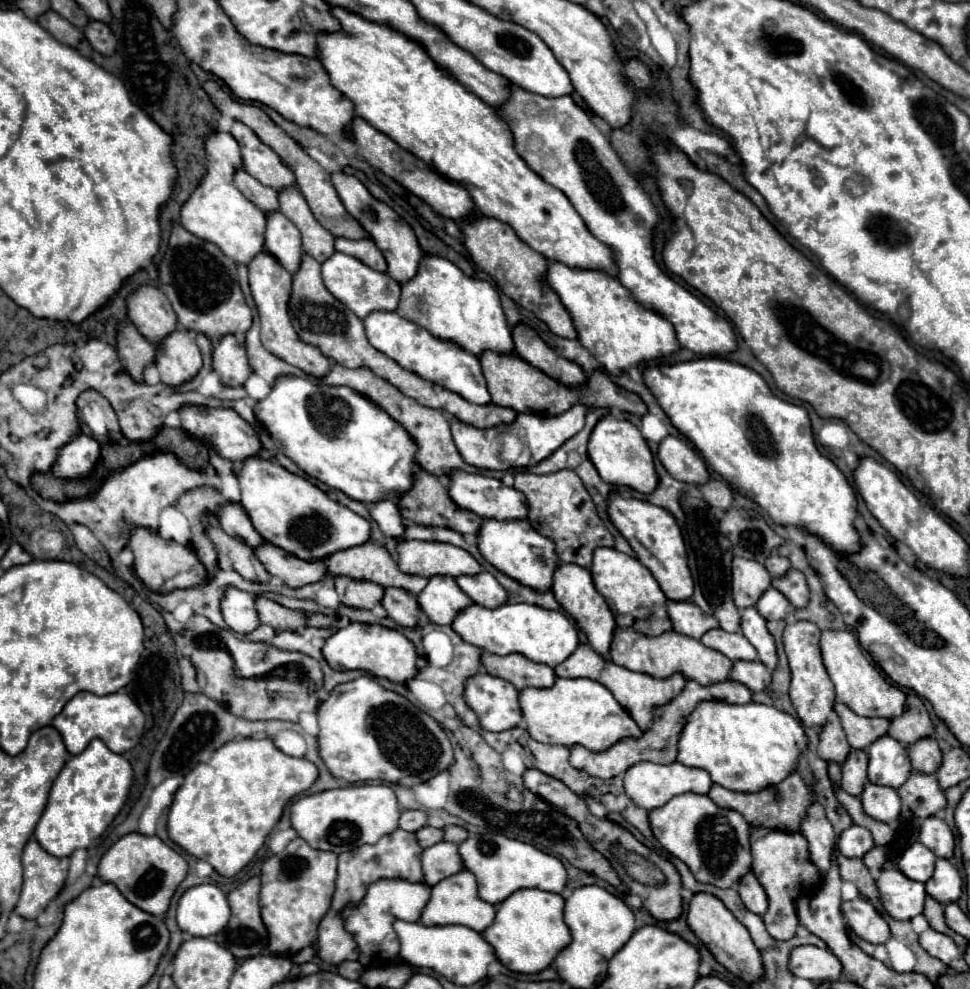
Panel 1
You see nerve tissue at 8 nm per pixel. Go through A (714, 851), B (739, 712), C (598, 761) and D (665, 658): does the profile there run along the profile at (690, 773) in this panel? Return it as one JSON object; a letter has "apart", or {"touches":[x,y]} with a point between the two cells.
{"A":{"touches":[674,796]},"B":{"touches":[696,767]},"C":{"touches":[649,760]},"D":"apart"}

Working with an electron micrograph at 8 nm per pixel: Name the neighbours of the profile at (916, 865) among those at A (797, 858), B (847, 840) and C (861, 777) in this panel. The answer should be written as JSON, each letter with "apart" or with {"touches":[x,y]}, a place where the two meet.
{"A":"apart","B":"apart","C":"apart"}

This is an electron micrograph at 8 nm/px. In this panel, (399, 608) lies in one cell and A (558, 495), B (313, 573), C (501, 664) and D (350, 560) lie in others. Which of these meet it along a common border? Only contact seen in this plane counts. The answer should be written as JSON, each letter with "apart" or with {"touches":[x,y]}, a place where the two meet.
{"A":"apart","B":"apart","C":"apart","D":{"touches":[401,588]}}

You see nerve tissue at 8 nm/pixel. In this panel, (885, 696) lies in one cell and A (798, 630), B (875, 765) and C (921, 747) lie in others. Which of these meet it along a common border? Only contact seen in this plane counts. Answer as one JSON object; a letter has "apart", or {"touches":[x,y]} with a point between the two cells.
{"A":{"touches":[825,667]},"B":"apart","C":"apart"}

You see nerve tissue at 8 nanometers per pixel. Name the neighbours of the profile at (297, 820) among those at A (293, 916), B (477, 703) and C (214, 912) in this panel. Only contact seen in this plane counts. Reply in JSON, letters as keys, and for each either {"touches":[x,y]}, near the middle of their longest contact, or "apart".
{"A":{"touches":[316,848]},"B":"apart","C":"apart"}

